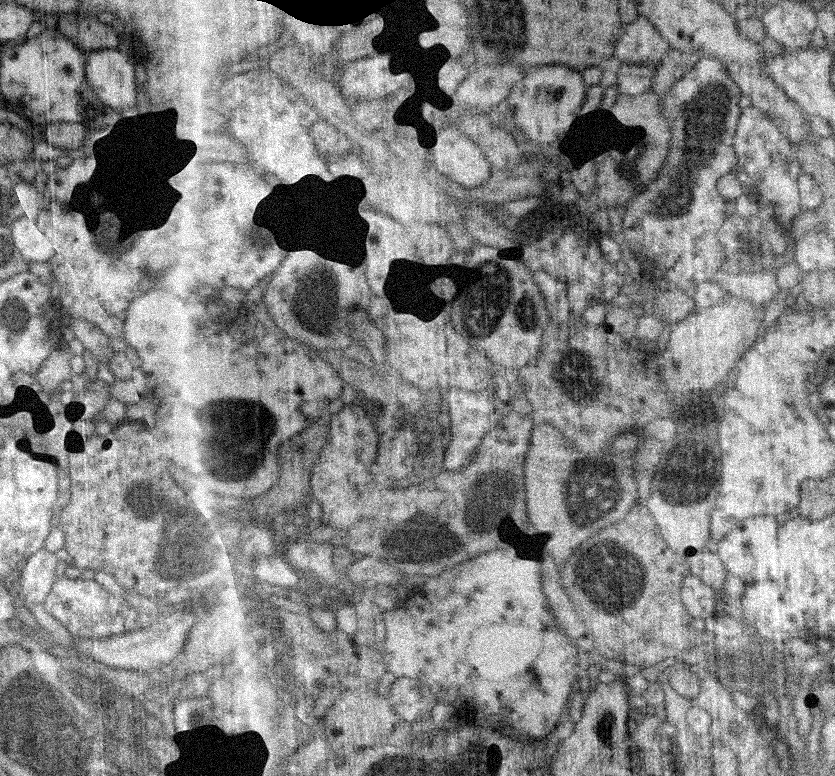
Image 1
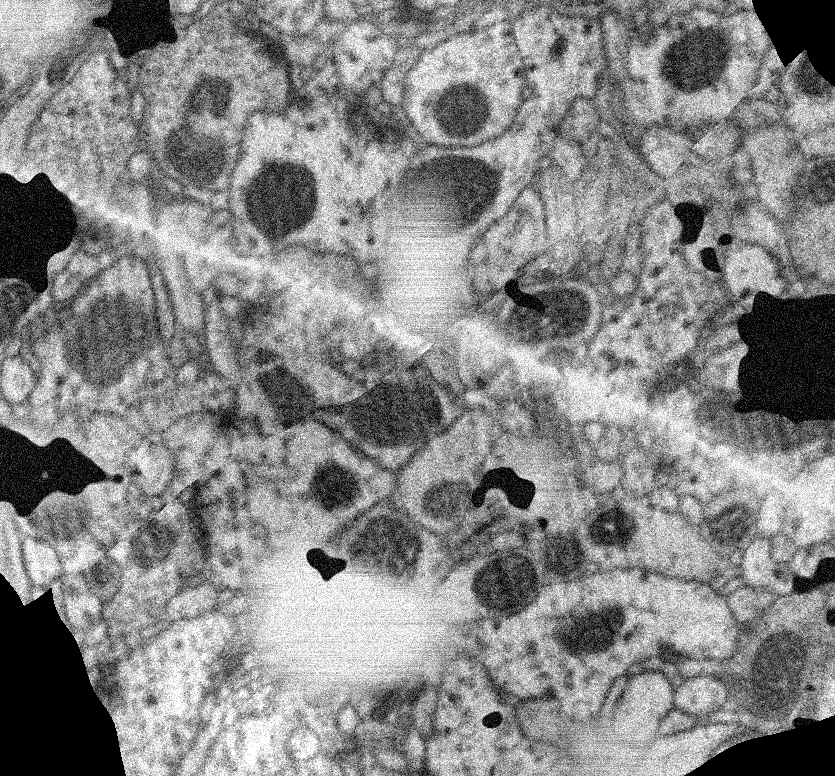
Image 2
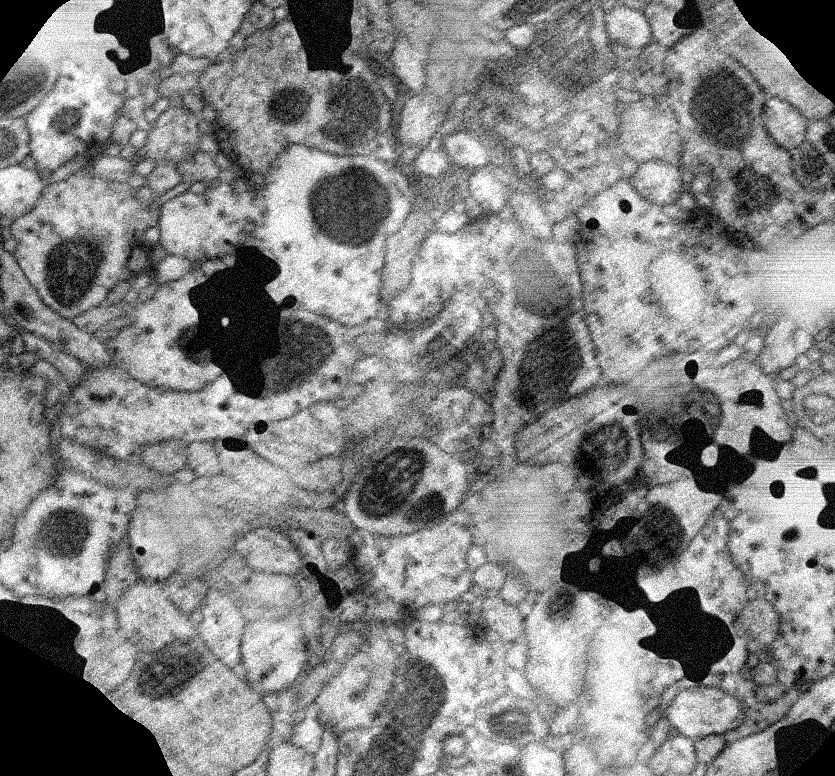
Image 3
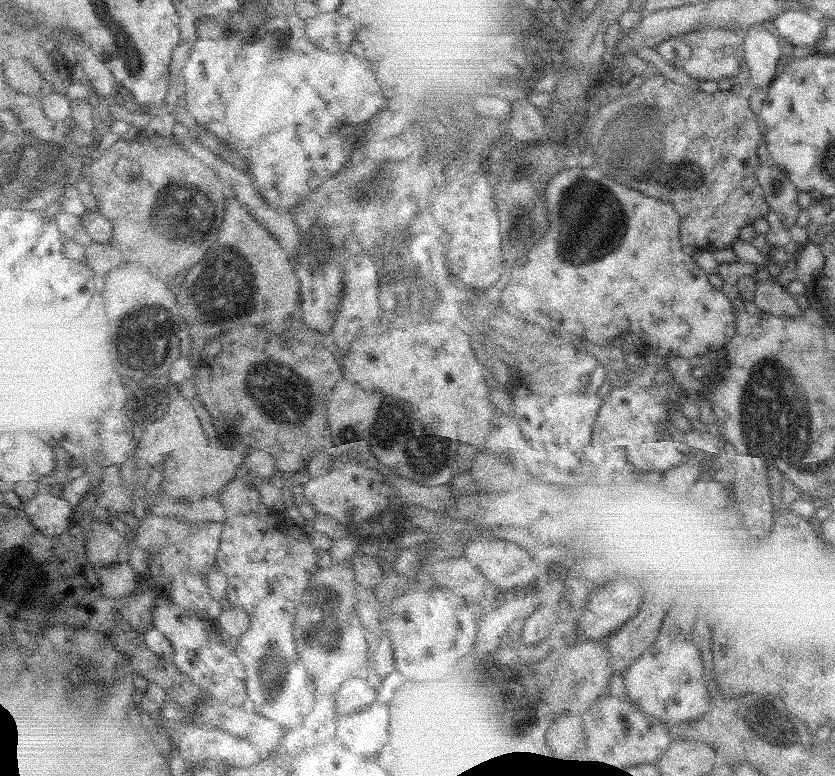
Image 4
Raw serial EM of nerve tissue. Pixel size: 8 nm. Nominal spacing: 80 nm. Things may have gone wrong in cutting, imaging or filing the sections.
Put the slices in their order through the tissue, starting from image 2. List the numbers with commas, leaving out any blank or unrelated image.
2, 3, 1, 4

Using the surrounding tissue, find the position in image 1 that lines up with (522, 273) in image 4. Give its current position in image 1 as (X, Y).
(310, 411)

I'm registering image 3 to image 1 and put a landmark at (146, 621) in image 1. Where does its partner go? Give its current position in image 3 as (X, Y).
(385, 34)

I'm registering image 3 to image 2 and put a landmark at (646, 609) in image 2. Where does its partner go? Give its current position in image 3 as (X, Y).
(619, 675)

